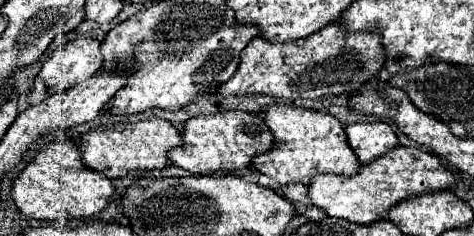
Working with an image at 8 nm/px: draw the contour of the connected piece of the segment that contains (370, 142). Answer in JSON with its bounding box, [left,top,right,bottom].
[345,121,399,163]

